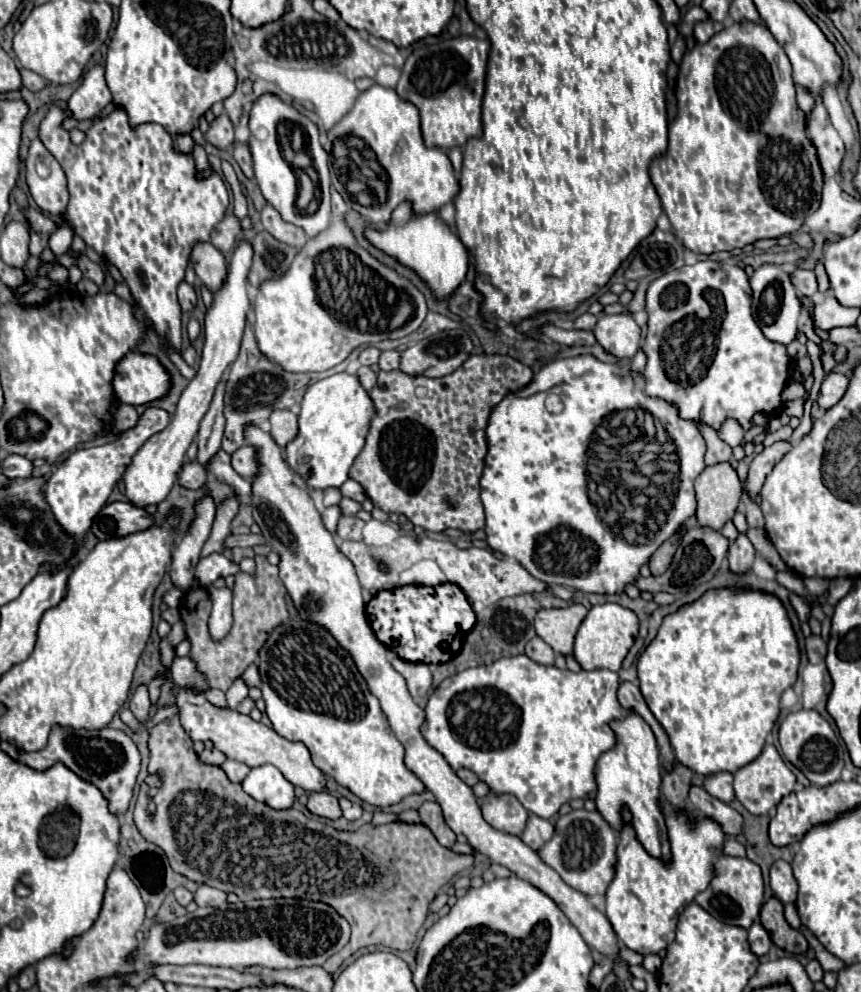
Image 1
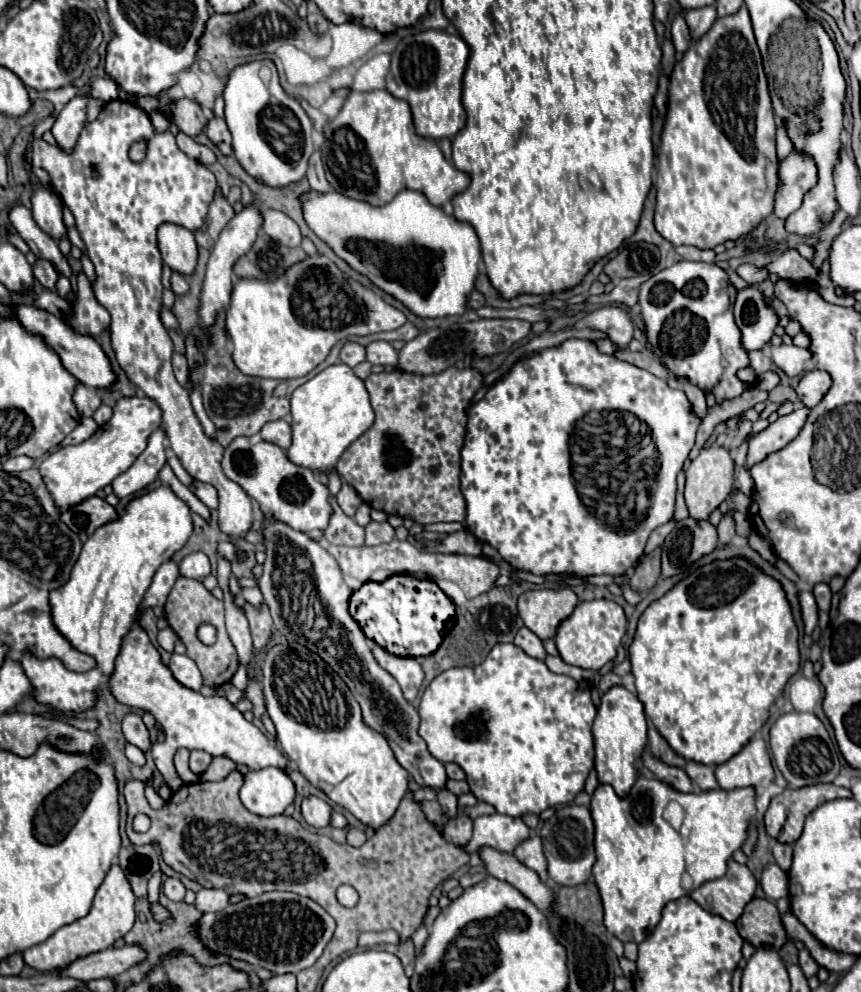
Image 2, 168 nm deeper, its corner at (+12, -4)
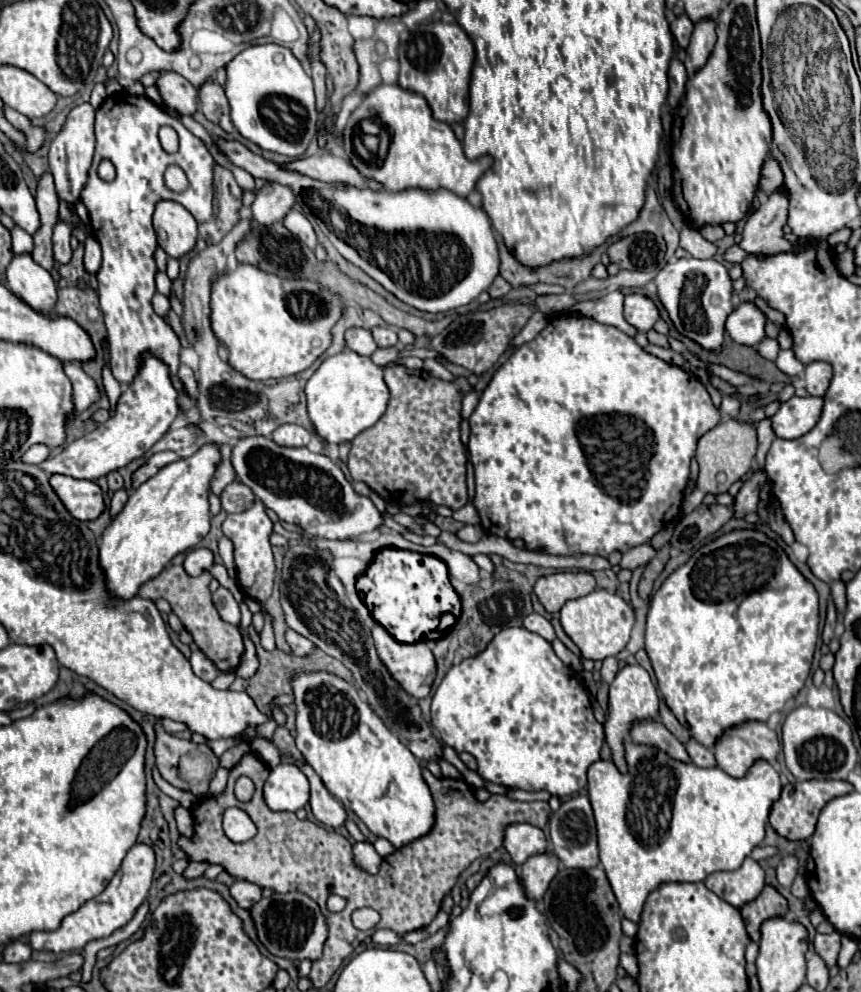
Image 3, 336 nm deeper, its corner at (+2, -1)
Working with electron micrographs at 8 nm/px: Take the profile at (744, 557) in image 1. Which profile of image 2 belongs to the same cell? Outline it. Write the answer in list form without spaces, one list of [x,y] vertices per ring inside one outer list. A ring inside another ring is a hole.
[[[728,510],[726,514],[722,514],[722,520],[718,524],[718,536],[720,536],[720,544],[728,544],[732,540],[732,536],[736,534],[736,524],[732,518],[734,510]]]

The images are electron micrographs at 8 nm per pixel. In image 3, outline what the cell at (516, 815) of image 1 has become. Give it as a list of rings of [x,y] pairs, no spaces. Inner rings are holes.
[[[530,823],[506,825],[502,845],[510,853],[510,857],[516,865],[522,865],[526,861],[526,857],[530,857],[530,855],[542,853],[542,849],[548,849],[548,841],[544,837],[544,831],[530,825]]]

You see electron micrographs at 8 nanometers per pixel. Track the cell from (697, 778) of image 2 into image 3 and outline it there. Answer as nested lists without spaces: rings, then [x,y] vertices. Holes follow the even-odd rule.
[[[690,739],[688,745],[686,745],[686,751],[688,751],[688,755],[690,755],[690,759],[692,759],[694,765],[698,765],[698,767],[716,767],[714,753],[708,747],[700,745],[698,741]]]

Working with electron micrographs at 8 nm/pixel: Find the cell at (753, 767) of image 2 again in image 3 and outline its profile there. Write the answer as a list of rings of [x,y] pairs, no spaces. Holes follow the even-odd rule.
[[[748,721],[740,727],[730,729],[716,745],[714,755],[718,767],[730,777],[744,777],[756,761],[774,763],[780,751],[778,737],[766,723]]]

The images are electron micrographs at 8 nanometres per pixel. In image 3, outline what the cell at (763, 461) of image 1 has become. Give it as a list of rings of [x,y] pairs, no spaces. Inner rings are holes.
[[[792,397],[782,403],[772,417],[772,431],[780,439],[798,439],[806,435],[820,419],[822,403],[820,397]]]

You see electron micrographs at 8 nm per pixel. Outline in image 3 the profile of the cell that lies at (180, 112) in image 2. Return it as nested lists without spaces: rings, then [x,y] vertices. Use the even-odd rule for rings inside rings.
[[[160,73],[156,87],[160,89],[160,95],[168,103],[168,107],[176,109],[182,115],[194,115],[196,113],[196,109],[200,105],[198,89],[194,85],[190,85],[190,81],[186,81],[182,75]]]

